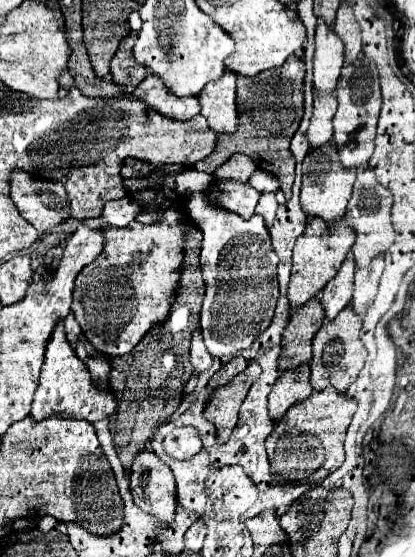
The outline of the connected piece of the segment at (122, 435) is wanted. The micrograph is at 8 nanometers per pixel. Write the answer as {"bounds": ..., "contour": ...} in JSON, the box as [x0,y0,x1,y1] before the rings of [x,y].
{"bounds":[109,264,205,474],"contour":[[[183,264],[179,294],[171,308],[169,320],[163,326],[153,328],[137,346],[131,356],[113,358],[111,364],[111,392],[117,400],[117,408],[113,416],[109,416],[111,436],[115,440],[115,450],[129,474],[133,458],[143,452],[157,432],[161,424],[167,422],[167,416],[179,406],[185,384],[193,374],[193,366],[189,360],[189,342],[191,334],[199,324],[199,310],[205,296],[205,284],[201,278],[199,266]]]}

